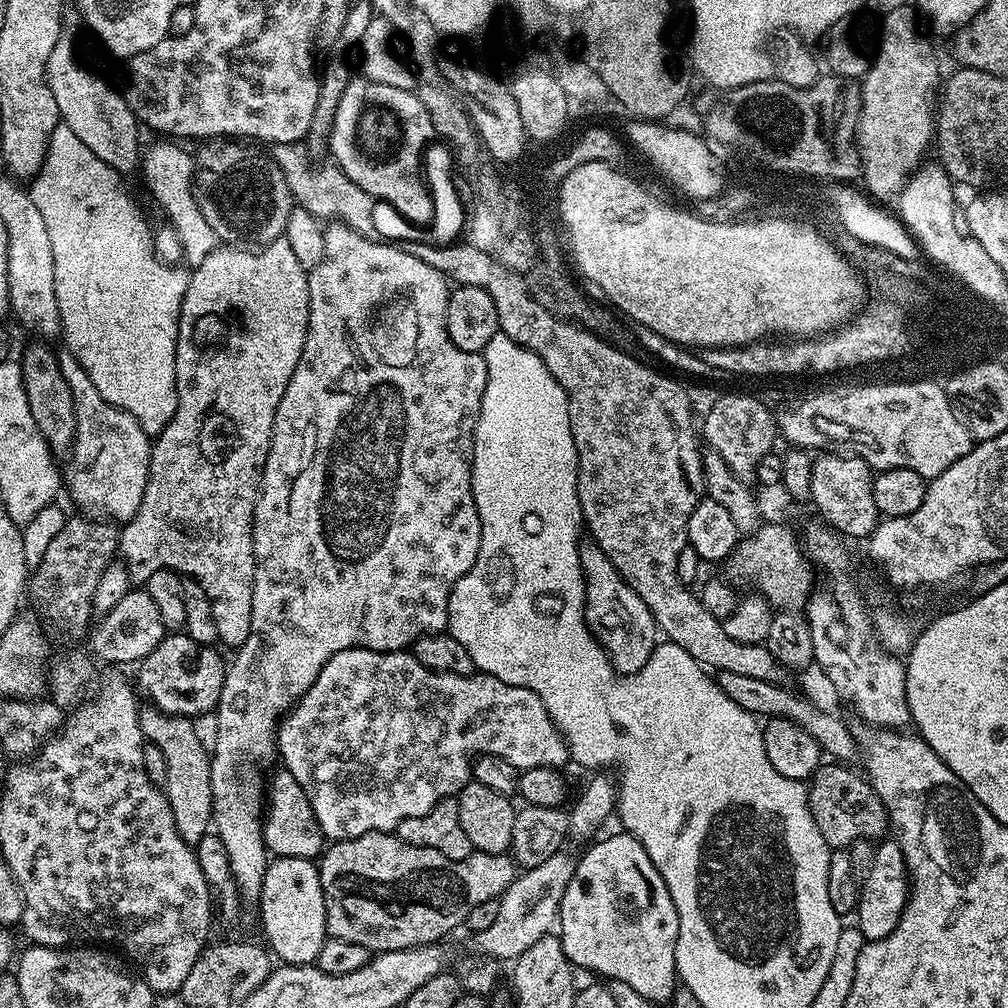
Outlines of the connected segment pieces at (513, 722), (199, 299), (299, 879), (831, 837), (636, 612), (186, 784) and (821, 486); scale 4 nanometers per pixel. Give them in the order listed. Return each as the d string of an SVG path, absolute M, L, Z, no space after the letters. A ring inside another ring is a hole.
M351 648L350 650L342 650L338 654L334 654L322 666L322 670L318 674L316 681L310 686L310 690L306 690L306 694L301 696L291 708L288 709L286 715L279 721L276 730L276 746L278 749L279 759L284 759L283 767L291 774L298 782L298 786L306 794L306 798L310 802L310 806L314 810L314 818L318 818L318 826L324 831L325 837L329 841L335 842L338 840L349 840L350 838L358 838L367 832L392 832L403 822L406 818L418 818L422 814L426 814L435 806L440 800L446 800L455 797L460 789L470 780L470 769L474 763L474 758L481 756L497 756L502 758L507 764L512 764L518 770L526 768L555 768L557 770L563 769L569 763L570 757L568 755L568 747L564 744L564 739L559 730L554 726L554 722L550 718L550 714L546 712L444 712L438 708L456 708L456 680L460 676L458 674L446 674L445 672L432 672L426 666L422 666L422 662L418 662L407 651L401 650L399 652L375 652L374 650L366 650L365 648Z
M281 238L253 251L256 252L253 256L247 256L244 252L247 251L240 246L218 246L201 264L191 269L186 294L182 298L180 307L178 338L176 339L174 418L170 418L170 422L160 431L160 435L155 437L152 444L146 490L142 494L142 502L134 518L119 529L120 547L118 549L119 559L128 569L128 579L133 585L147 585L150 577L161 570L171 570L179 573L181 577L198 582L198 586L206 590L206 598L210 598L210 606L214 610L214 626L218 629L217 641L221 645L224 643L229 650L235 650L244 644L252 629L252 599L254 598L254 570L256 569L252 515L256 509L256 497L260 495L260 479L264 473L272 441L274 414L278 410L278 402L282 402L286 394L286 386L298 366L298 358L302 358L302 346L306 342L308 333L308 273L302 266L298 266L298 258L294 258L294 250L290 250L290 242Z
M275 857L269 863L266 874L262 878L259 908L260 924L264 927L265 938L263 937L263 939L266 941L271 955L281 965L315 965L328 936L326 902L322 894L319 867L306 858Z
M840 762L821 763L808 782L808 805L829 849L842 850L860 839L881 839L890 828L888 812L867 779Z
M591 538L580 541L580 569L584 575L584 620L588 631L600 643L617 673L640 672L658 643L656 620L646 602L638 598L636 591L620 576L614 562L602 554Z
M155 706L140 708L140 729L145 741L160 751L164 759L162 791L170 802L174 814L174 826L187 844L193 846L210 832L212 823L212 761L209 749L204 749L200 736L191 719L186 716L170 716Z
M820 454L812 461L810 474L810 504L820 511L819 519L836 529L841 537L867 538L876 529L882 517L874 506L874 470L862 457L855 454Z

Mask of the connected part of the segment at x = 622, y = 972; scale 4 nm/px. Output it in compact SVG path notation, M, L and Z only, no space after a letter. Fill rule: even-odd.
M617 831L617 836L608 836L605 840L597 839L589 843L588 848L577 859L574 878L562 894L560 915L558 917L558 935L562 950L573 962L584 960L588 968L593 968L598 975L608 980L626 982L626 986L638 990L642 998L651 1000L653 1005L671 1001L678 985L676 975L676 939L678 938L678 910L674 910L674 898L662 882L662 874L650 862L650 854L633 836Z

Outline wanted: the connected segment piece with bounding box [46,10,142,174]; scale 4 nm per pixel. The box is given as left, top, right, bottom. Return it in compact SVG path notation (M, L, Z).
M65 11L62 24L64 29L46 62L48 85L54 94L54 102L58 102L61 121L70 126L70 130L74 130L74 134L78 134L78 138L82 138L82 142L115 172L129 174L135 168L137 171L142 164L142 143L136 115L121 93L119 96L114 89L108 88L102 77L95 76L76 57L76 32L72 28L81 27L80 16L75 11Z

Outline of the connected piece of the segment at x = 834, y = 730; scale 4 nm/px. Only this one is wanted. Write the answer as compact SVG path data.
M730 671L719 673L716 681L728 698L752 715L764 718L788 719L802 726L819 742L821 749L827 755L828 753L832 755L829 757L840 762L850 762L850 759L855 755L857 757L858 745L853 738L849 723L845 723L840 717L818 708L802 696L790 694L787 687L764 682L758 678L743 677L742 674L733 674Z

